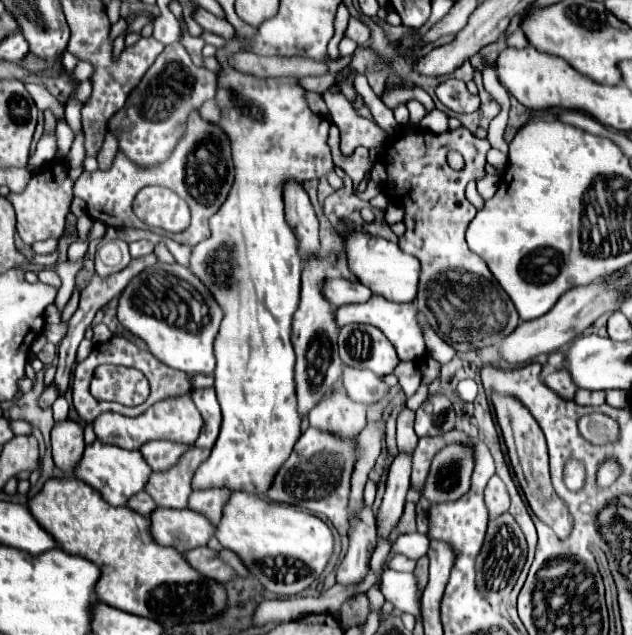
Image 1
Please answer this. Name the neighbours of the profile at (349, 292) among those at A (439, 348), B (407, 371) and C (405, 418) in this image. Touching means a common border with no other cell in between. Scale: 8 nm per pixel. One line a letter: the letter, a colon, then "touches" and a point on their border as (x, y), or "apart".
A: apart
B: apart
C: apart

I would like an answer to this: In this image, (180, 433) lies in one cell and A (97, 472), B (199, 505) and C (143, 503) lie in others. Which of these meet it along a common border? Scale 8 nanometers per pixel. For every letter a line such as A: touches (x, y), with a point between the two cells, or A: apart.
A: touches (115, 445)
B: apart
C: apart

